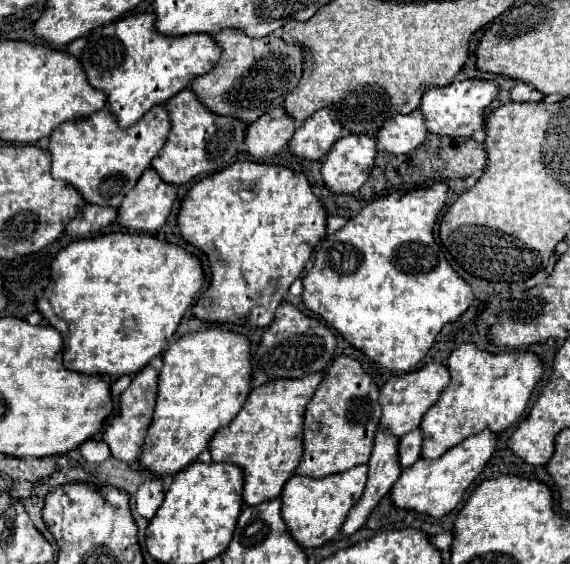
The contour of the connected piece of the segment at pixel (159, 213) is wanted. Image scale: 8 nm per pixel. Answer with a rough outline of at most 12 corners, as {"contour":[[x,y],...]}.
{"contour":[[147,168],[119,206],[133,232],[155,232],[177,188]]}

